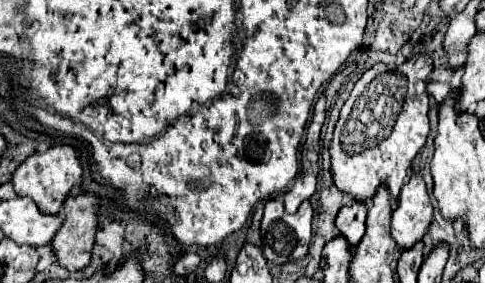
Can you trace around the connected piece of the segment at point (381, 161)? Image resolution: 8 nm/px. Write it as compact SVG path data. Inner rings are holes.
M429 56L407 60L397 68L377 62L357 82L341 108L339 122L331 140L331 172L335 186L355 200L367 200L383 182L389 184L393 198L405 182L407 168L423 148L429 134L429 94L425 78L433 72Z

